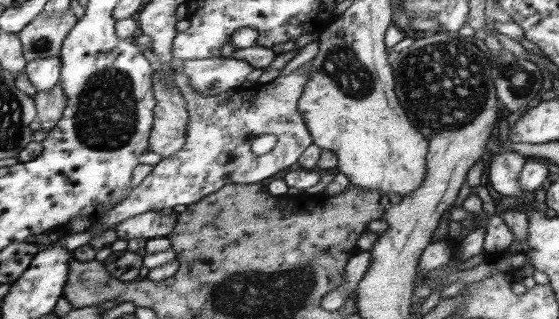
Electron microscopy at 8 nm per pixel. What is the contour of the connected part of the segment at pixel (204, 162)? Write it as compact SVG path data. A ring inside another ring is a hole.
M304 64L286 76L277 76L271 83L256 82L252 87L240 86L236 90L209 96L194 91L188 78L180 69L174 73L176 88L183 93L190 115L183 149L162 158L138 187L84 232L63 232L54 244L62 244L68 251L74 251L125 219L157 214L159 210L172 209L176 205L192 206L208 194L231 184L265 183L278 171L298 162L303 151L314 143L298 106L304 86L311 78L310 64ZM260 135L276 135L276 145L263 155L257 155L250 148L252 141Z

